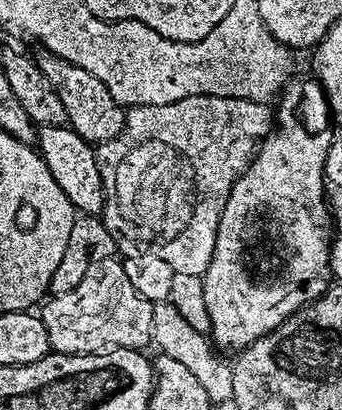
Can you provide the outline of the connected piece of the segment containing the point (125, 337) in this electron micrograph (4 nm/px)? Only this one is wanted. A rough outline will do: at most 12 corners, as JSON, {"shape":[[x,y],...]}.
{"shape":[[119,258],[38,311],[53,352],[153,342],[154,303]]}

